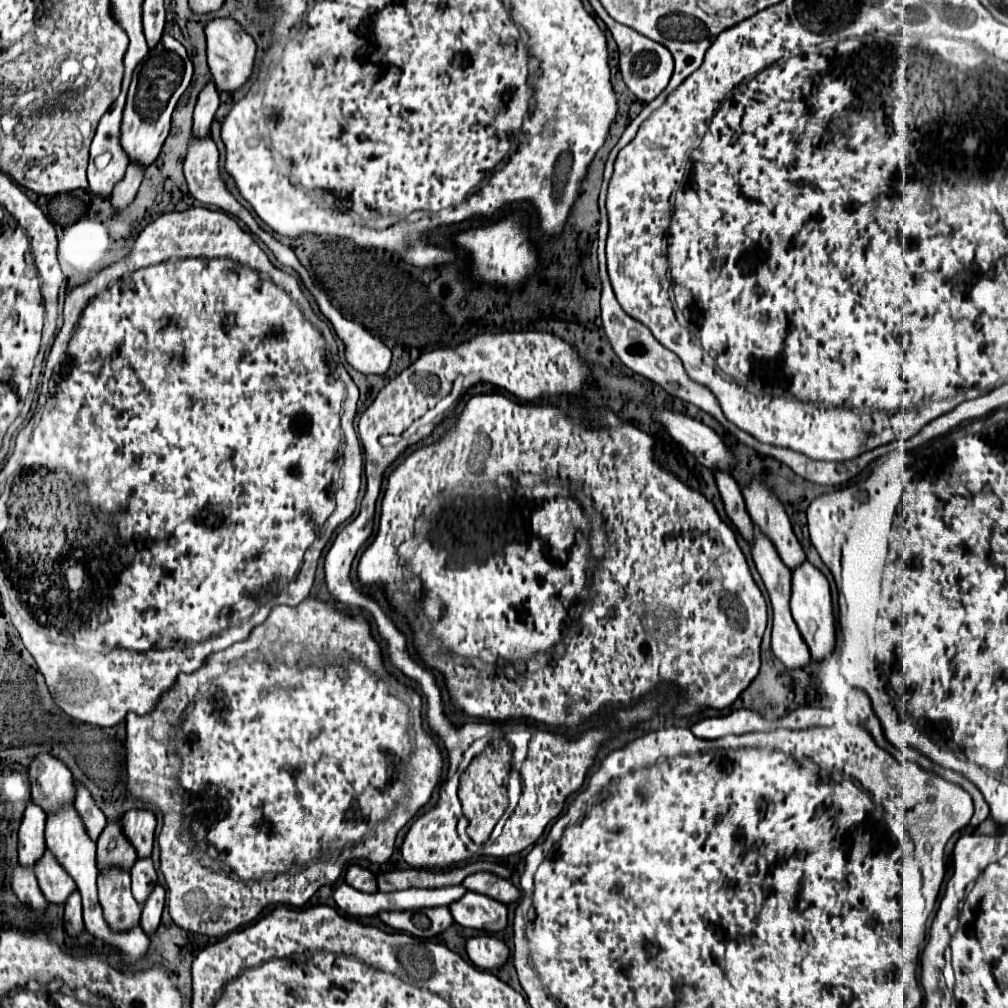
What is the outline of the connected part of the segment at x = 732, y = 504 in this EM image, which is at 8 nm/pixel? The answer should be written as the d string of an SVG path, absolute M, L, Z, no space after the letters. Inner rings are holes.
M718 469L718 473L714 473L722 501L724 501L724 509L726 515L730 517L730 521L738 527L738 531L742 533L742 537L746 541L752 539L754 535L754 523L750 521L750 515L746 513L746 505L744 505L744 497L740 493L738 483L734 481L734 477L722 469Z

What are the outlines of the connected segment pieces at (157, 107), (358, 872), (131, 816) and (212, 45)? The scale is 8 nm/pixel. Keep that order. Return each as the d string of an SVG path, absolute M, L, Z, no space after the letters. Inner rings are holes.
M164 33L162 41L146 55L146 59L138 65L138 69L134 69L134 77L128 89L120 141L130 161L140 161L142 165L148 167L158 157L160 147L170 131L170 115L178 99L188 89L190 81L192 81L192 61L188 59L184 45L176 41L172 35Z
M350 865L346 869L346 883L352 885L358 891L364 893L374 893L376 891L376 883L374 883L374 873L370 869L364 869L360 865Z
M130 809L122 817L122 827L138 857L148 857L152 853L156 815L150 809Z
M214 17L204 27L206 41L208 41L208 67L212 73L212 79L218 87L218 91L236 91L246 83L246 79L252 73L254 55L256 55L256 43L254 39L244 31L244 27L234 21L232 17Z

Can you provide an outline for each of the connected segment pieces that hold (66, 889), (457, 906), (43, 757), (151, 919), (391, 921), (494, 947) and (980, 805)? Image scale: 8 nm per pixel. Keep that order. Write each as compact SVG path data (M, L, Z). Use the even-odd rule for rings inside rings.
M46 849L44 855L40 857L40 861L36 861L34 873L38 877L44 897L50 903L64 903L68 899L70 891L76 889L74 879L66 873L66 869L62 869L62 865L50 853L50 849Z
M466 891L460 901L454 901L450 913L458 925L488 933L502 931L508 921L508 909L504 903L474 891Z
M38 753L32 761L30 761L30 767L28 767L28 777L30 777L30 785L32 785L32 797L34 797L34 803L38 803L46 813L54 811L58 805L66 803L66 801L74 801L74 785L72 785L72 773L70 769L54 755L50 753ZM38 763L44 765L44 769L40 771L38 769Z
M156 883L154 889L150 891L150 897L144 901L142 915L140 915L140 925L148 935L160 925L162 909L164 909L164 887Z
M386 911L386 913L380 913L380 919L388 925L388 927L394 927L394 929L404 929L406 931L406 925L410 925L410 911Z
M474 935L466 939L466 953L470 961L480 969L492 969L502 965L510 951L508 947L494 935Z
M966 779L966 791L972 795L972 799L974 799L974 807L976 807L976 811L974 811L974 817L972 817L972 821L970 821L970 825L980 825L984 819L988 819L988 815L990 815L990 807L988 807L988 803L984 801L984 795L980 793L980 789L978 787L974 787L974 783L972 781L968 781Z

